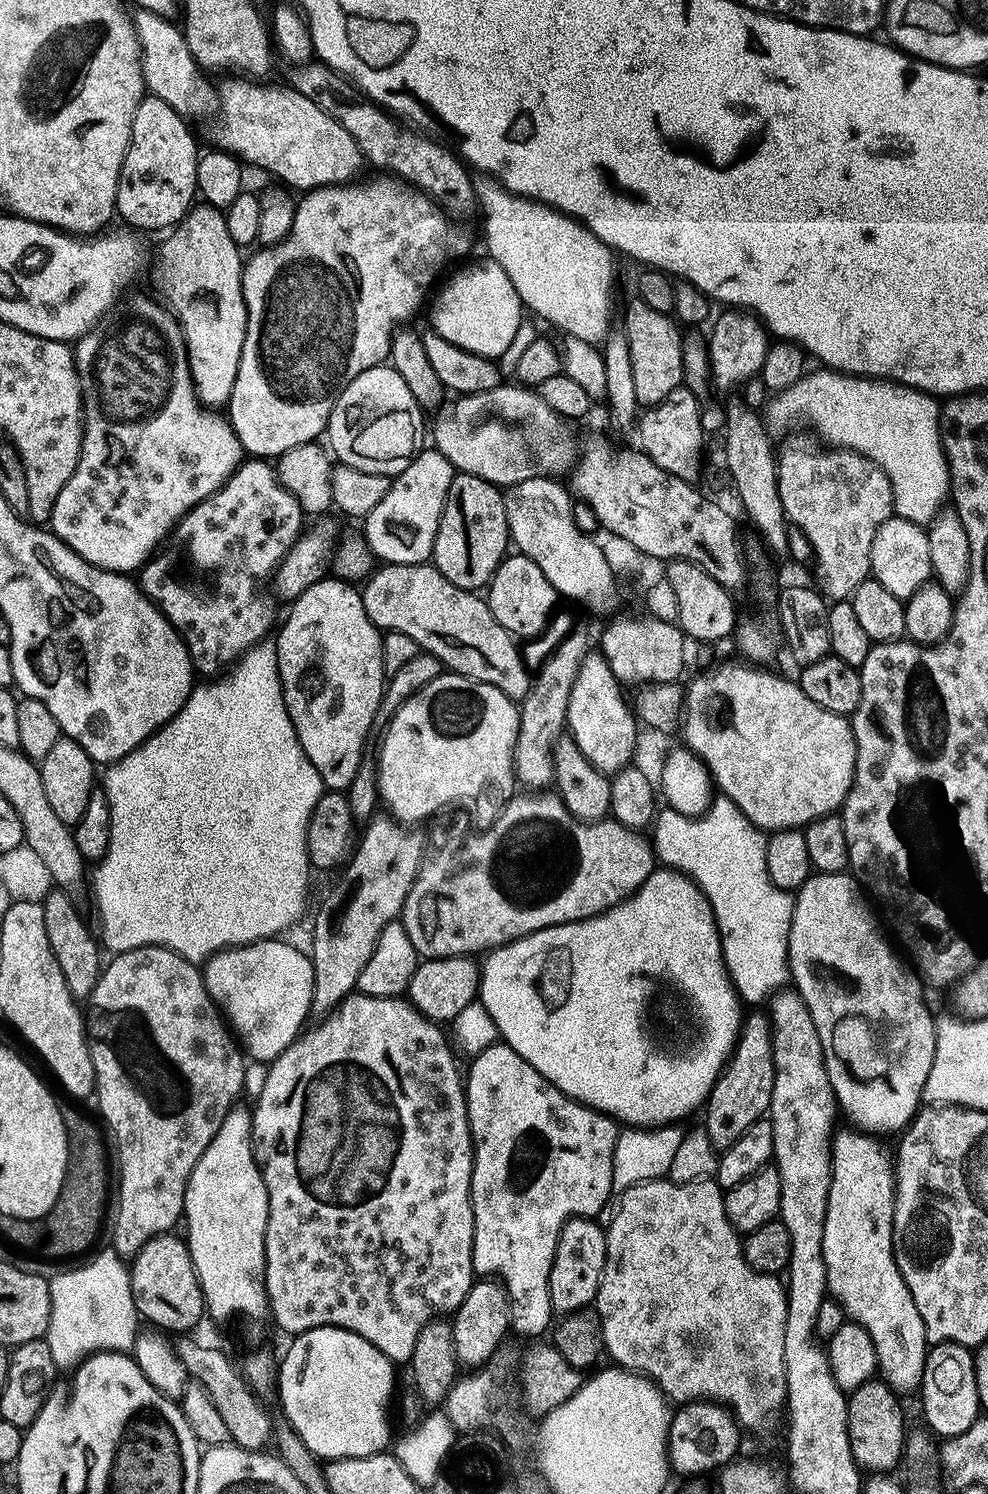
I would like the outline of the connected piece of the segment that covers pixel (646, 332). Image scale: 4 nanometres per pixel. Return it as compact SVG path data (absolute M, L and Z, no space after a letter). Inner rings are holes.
M632 298L628 304L628 313L624 316L622 329L629 340L634 394L637 396L638 404L653 406L662 403L672 390L684 383L683 339L677 321L671 315L663 316L658 314L658 310L650 310L646 302Z

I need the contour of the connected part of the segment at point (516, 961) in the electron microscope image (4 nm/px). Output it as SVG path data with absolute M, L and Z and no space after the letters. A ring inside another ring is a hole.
M657 867L648 875L646 882L640 884L637 892L633 892L621 904L607 908L599 916L591 916L589 920L575 920L572 924L550 926L532 932L529 936L520 936L517 940L491 949L483 960L478 1000L489 1012L498 1032L641 1032L644 1041L652 1044L656 1052L664 1052L664 1056L684 1056L684 1052L688 1052L692 1044L700 1044L700 1032L733 1032L736 1036L740 1032L742 1001L737 996L724 965L720 932L716 928L712 907L690 877L682 872L673 872L671 868Z

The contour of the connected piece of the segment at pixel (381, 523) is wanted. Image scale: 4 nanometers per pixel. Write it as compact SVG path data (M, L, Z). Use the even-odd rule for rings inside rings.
M428 446L417 452L410 466L394 477L386 490L386 498L382 498L382 502L378 502L378 506L374 506L374 510L362 520L362 535L377 561L423 564L432 560L432 547L453 475L450 461L435 447Z

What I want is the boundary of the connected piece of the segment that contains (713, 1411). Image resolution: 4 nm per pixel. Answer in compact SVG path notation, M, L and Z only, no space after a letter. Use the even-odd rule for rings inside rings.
M693 1400L691 1404L679 1405L671 1413L668 1422L668 1463L673 1473L681 1472L684 1478L700 1478L703 1472L715 1473L737 1455L740 1448L742 1429L736 1423L736 1417L723 1403L711 1400Z

